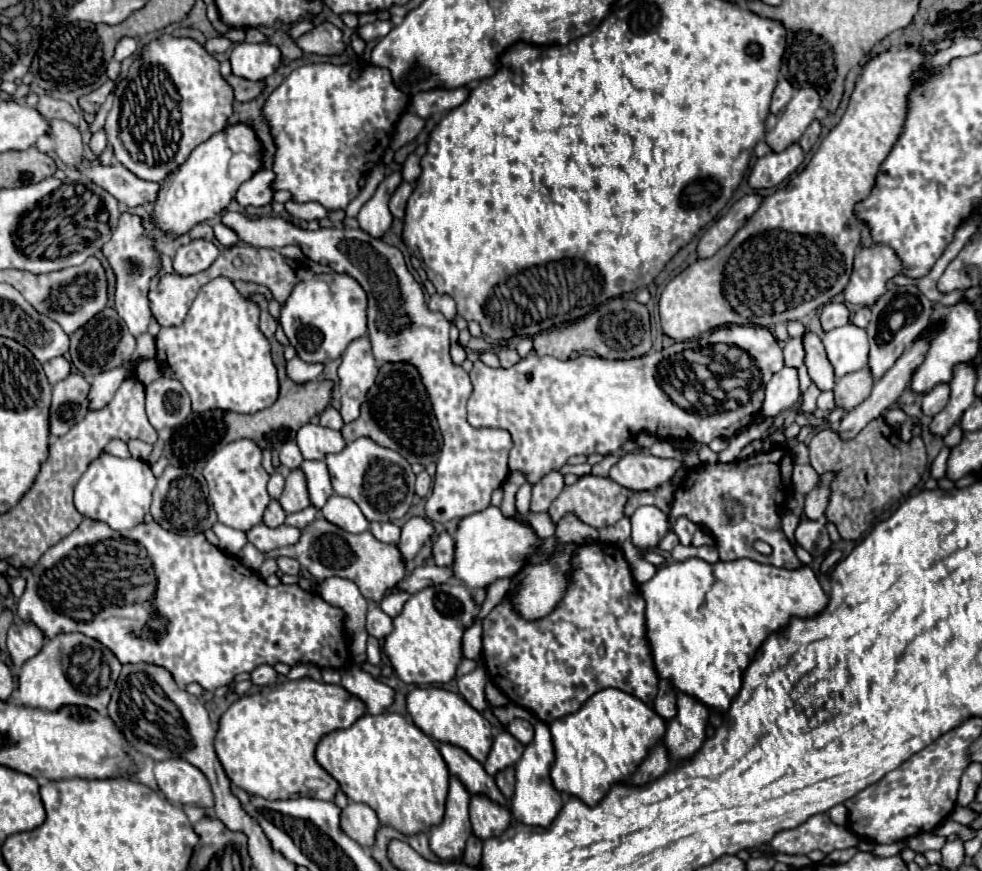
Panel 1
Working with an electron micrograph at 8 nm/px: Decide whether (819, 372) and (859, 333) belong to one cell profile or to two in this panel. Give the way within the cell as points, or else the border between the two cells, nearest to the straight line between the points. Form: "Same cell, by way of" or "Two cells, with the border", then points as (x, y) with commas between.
Two cells, with the border (823, 340), (826, 349), (826, 354), (828, 355), (828, 358), (830, 359), (832, 366), (834, 367), (835, 377), (837, 379)

